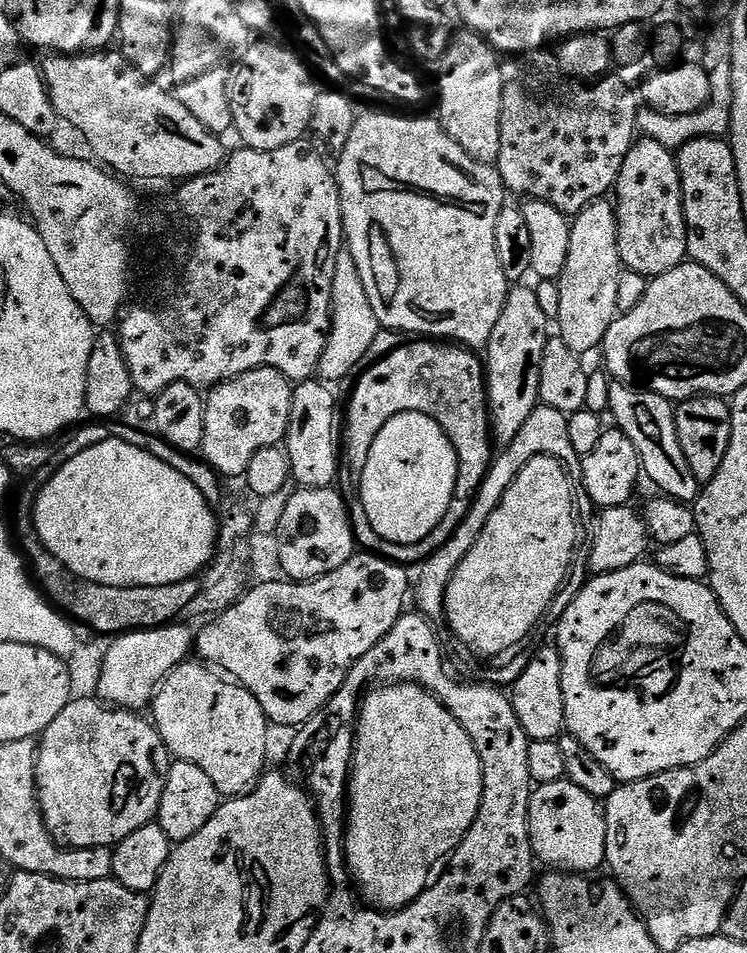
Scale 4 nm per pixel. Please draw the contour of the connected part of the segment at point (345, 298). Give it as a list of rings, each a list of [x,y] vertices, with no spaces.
[[[342,250],[334,262],[332,328],[328,331],[326,350],[320,359],[319,375],[328,382],[346,379],[363,362],[364,355],[375,346],[376,335],[381,335],[381,332],[380,323],[374,314],[374,306],[370,306],[370,298],[366,298],[366,286],[362,286],[358,266],[351,254]]]

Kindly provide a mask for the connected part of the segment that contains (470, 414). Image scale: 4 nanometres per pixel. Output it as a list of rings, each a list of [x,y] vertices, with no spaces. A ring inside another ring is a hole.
[[[424,338],[410,342],[412,343],[392,351],[359,378],[352,392],[348,410],[344,413],[341,437],[341,471],[349,476],[346,481],[341,481],[340,490],[349,507],[353,539],[359,547],[371,552],[381,551],[387,559],[402,566],[412,563],[415,565],[428,559],[456,532],[494,459],[490,422],[483,414],[487,381],[486,368],[481,357],[479,360],[477,353],[456,344],[447,346]],[[406,412],[426,414],[442,426],[443,432],[455,448],[458,478],[448,511],[442,522],[427,538],[414,544],[390,544],[384,542],[370,526],[365,508],[359,503],[359,487],[370,447],[379,431],[390,418]]]

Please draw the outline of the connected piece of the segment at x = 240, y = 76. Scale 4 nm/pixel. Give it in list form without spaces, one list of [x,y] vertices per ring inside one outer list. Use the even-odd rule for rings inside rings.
[[[249,43],[239,57],[240,69],[230,76],[230,103],[232,105],[232,123],[234,132],[241,136],[243,147],[254,150],[278,150],[287,144],[294,144],[305,139],[312,123],[314,102],[318,87],[312,81],[304,64],[292,52],[279,48],[276,44]]]

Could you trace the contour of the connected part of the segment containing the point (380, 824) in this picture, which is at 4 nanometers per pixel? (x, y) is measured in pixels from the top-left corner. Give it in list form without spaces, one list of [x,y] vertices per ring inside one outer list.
[[[386,684],[383,686],[376,686],[371,689],[363,697],[362,703],[358,709],[358,723],[356,726],[356,750],[352,754],[352,774],[348,782],[348,799],[346,801],[346,831],[344,833],[344,863],[348,865],[348,873],[352,875],[353,881],[357,885],[360,884],[364,887],[363,899],[367,901],[369,905],[375,906],[380,910],[399,910],[404,908],[408,904],[415,902],[424,889],[428,887],[430,881],[433,879],[434,871],[432,867],[441,860],[441,862],[447,861],[451,857],[452,853],[456,851],[456,848],[463,842],[465,834],[470,830],[470,826],[474,822],[474,818],[478,814],[480,809],[480,803],[482,802],[482,794],[484,793],[484,767],[482,762],[478,758],[478,750],[476,749],[476,742],[474,737],[470,734],[466,734],[466,730],[462,730],[460,723],[455,720],[450,713],[448,713],[443,704],[432,695],[431,692],[427,692],[425,688],[420,687],[418,684]]]

